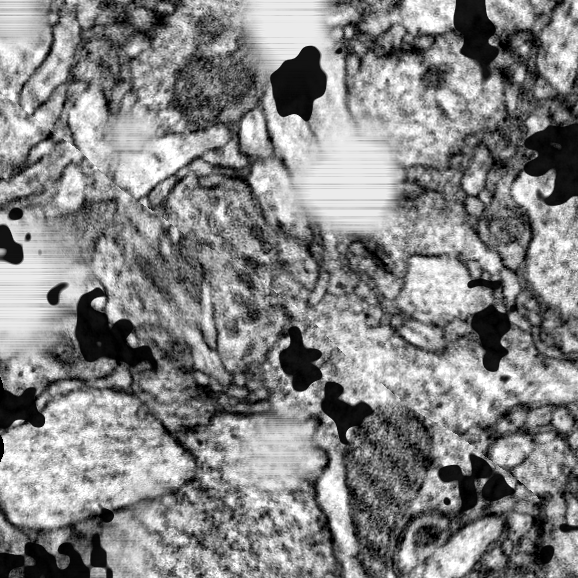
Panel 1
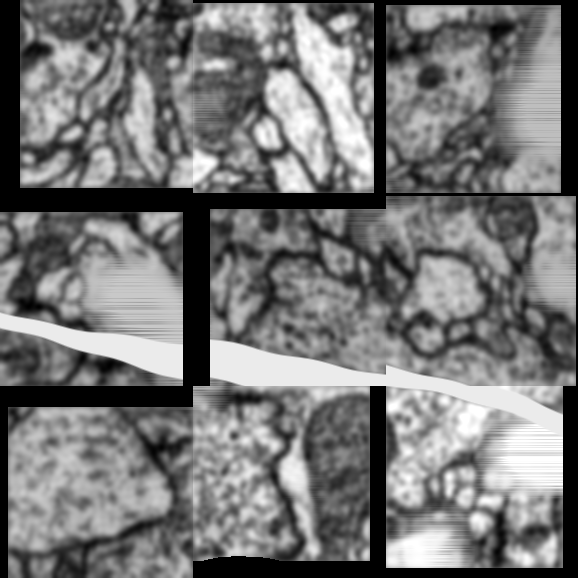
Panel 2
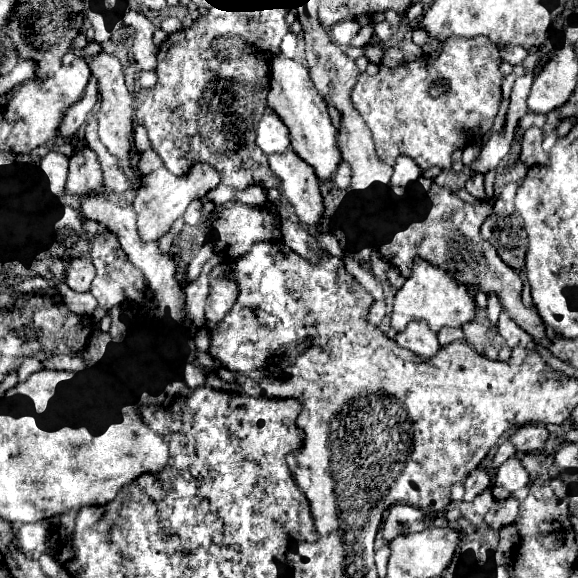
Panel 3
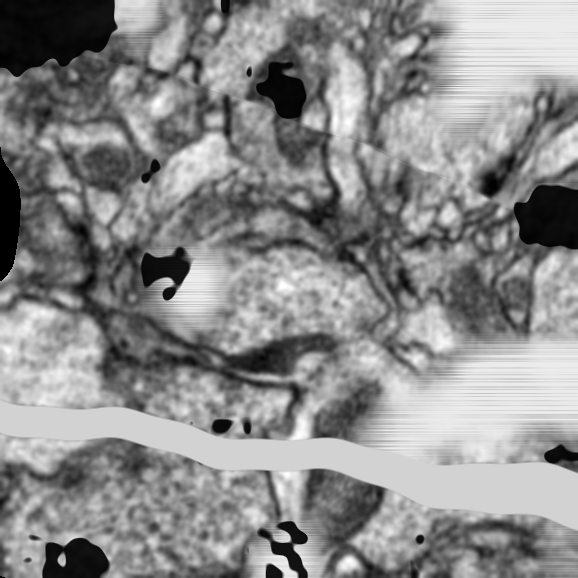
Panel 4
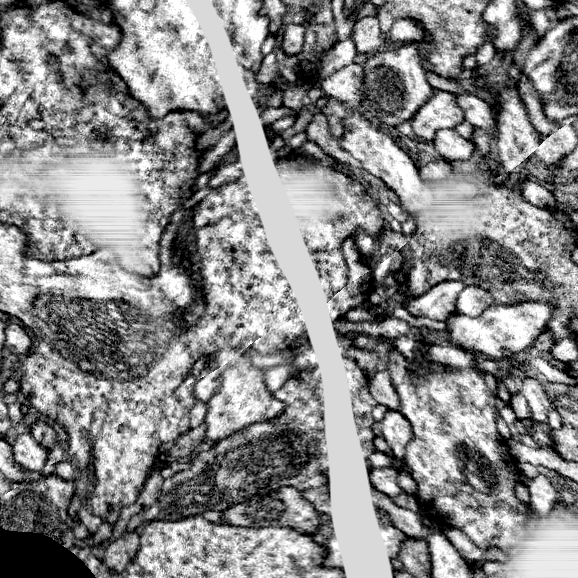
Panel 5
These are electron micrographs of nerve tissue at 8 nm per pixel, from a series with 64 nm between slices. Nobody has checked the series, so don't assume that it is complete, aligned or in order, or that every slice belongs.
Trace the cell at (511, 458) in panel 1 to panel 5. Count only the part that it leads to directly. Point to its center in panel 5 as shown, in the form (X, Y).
(33, 456)

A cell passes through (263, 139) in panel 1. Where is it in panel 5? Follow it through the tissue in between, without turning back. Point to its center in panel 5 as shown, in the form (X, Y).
(472, 300)

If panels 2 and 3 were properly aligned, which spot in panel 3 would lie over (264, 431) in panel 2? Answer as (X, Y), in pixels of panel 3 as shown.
(285, 431)

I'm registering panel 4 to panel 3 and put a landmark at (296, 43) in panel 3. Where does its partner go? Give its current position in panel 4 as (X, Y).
(366, 49)

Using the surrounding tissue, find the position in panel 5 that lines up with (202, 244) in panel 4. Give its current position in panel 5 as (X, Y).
(341, 193)

